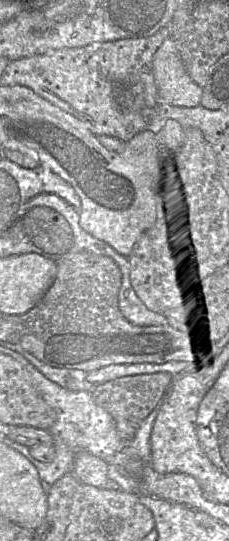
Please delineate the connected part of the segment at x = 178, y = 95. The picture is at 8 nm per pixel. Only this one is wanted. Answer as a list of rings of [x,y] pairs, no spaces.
[[[167,38],[155,52],[152,70],[158,95],[165,103],[181,108],[200,105],[202,88],[190,78],[171,38]]]

